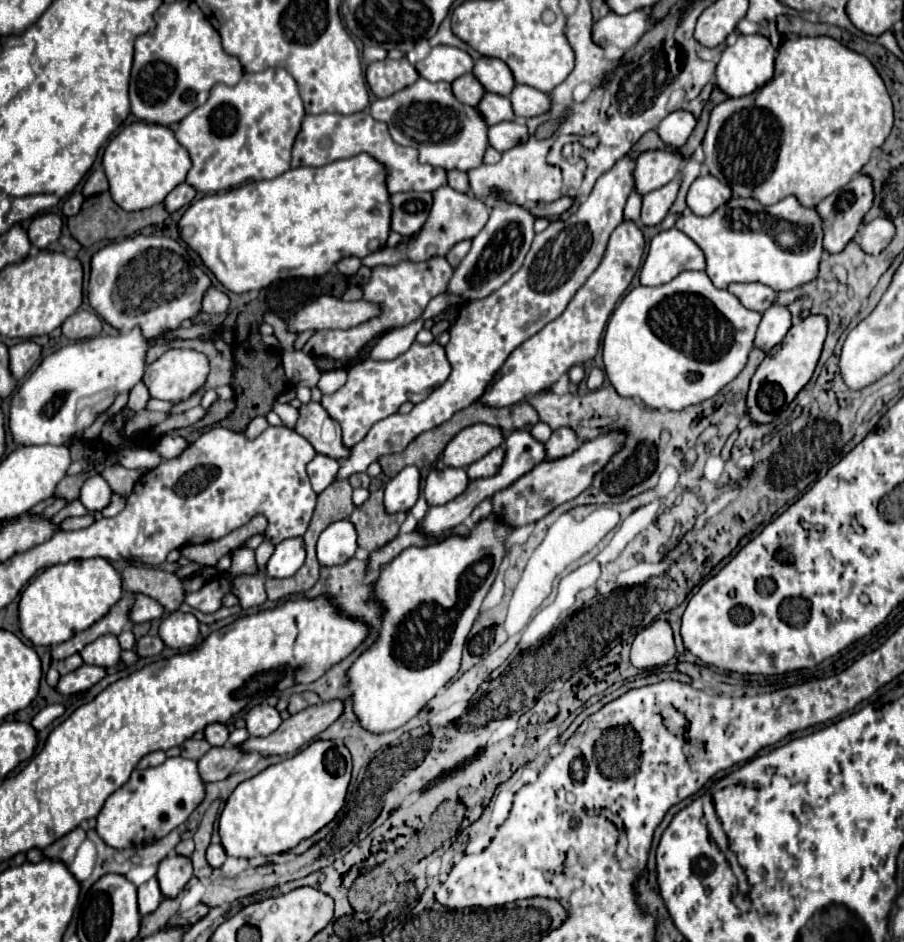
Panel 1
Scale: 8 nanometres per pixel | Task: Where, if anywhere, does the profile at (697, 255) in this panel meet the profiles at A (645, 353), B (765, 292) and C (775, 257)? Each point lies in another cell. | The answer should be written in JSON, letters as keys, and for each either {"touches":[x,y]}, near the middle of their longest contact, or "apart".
{"A":{"touches":[672,279]},"B":"apart","C":{"touches":[695,243]}}

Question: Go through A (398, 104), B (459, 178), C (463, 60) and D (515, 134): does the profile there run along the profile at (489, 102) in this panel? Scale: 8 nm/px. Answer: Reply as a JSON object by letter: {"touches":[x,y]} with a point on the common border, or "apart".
{"A":{"touches":[482,116]},"B":"apart","C":"apart","D":{"touches":[503,121]}}

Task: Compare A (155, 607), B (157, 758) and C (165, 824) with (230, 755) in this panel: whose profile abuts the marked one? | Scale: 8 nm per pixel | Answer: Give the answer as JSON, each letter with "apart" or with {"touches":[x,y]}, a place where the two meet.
{"A":"apart","B":"apart","C":{"touches":[199,772]}}

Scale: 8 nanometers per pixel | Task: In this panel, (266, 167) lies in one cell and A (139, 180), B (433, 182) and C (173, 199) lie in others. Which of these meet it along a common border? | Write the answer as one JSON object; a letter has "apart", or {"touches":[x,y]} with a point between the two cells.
{"A":{"touches":[185,149]},"B":{"touches":[295,139]},"C":{"touches":[191,185]}}

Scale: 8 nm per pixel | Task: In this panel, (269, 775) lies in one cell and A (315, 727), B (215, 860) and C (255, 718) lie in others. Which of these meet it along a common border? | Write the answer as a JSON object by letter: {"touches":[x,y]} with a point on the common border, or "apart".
{"A":{"touches":[301,748]},"B":{"touches":[223,848]},"C":"apart"}

